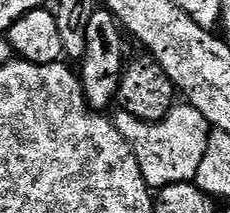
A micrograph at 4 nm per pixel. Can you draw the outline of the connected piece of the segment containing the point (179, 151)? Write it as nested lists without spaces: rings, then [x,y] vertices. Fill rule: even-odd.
[[[124,108],[118,112],[119,114],[114,115],[113,118],[116,129],[131,145],[136,160],[139,162],[140,172],[151,190],[158,190],[167,185],[177,185],[177,183],[188,185],[196,181],[208,150],[209,132],[206,127],[187,130],[167,141],[166,134],[159,132],[160,125],[145,123]]]

